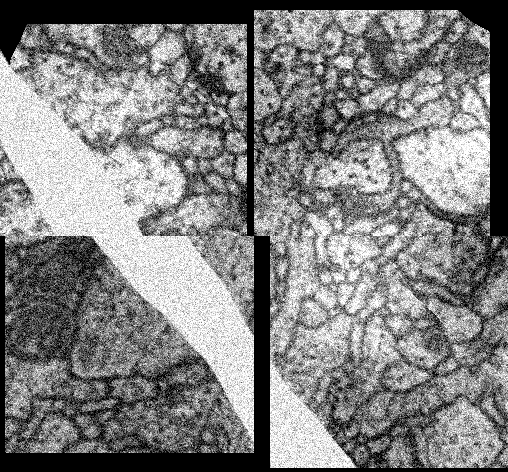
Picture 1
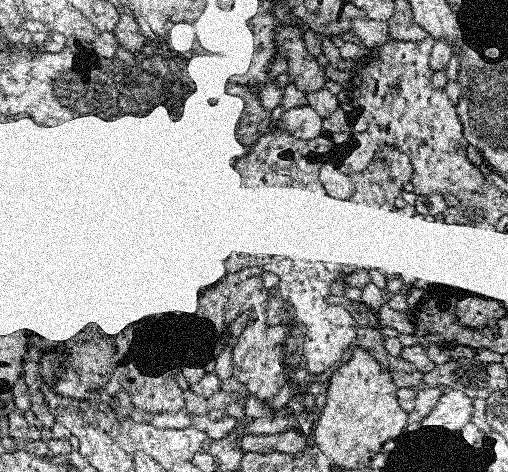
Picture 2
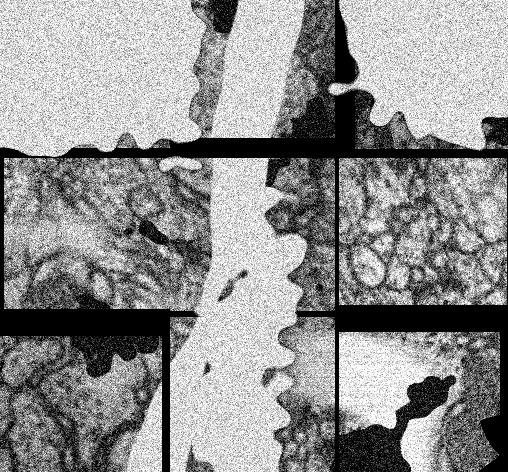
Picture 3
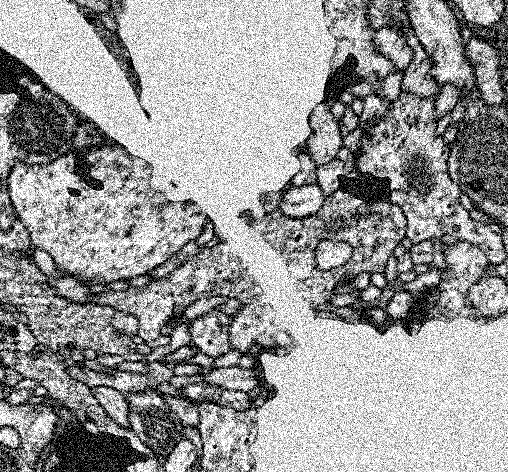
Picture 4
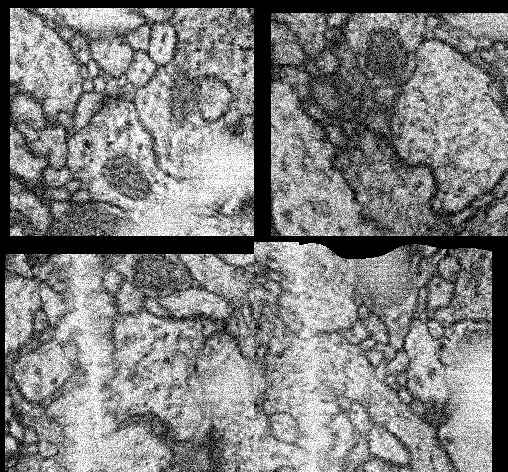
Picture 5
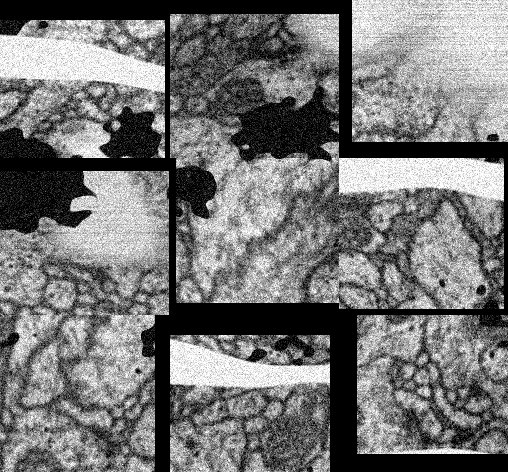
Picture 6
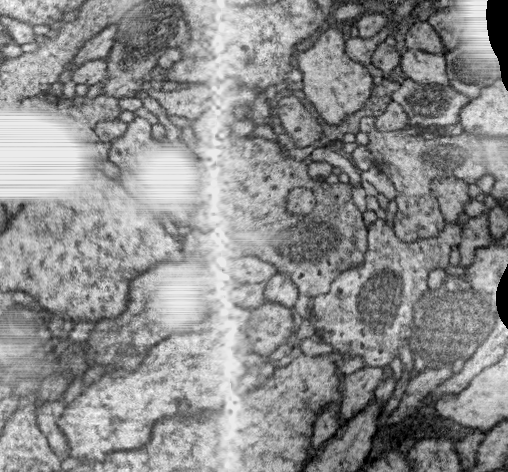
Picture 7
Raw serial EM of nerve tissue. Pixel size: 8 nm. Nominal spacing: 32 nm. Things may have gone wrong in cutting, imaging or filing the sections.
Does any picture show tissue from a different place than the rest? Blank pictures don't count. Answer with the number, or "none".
none

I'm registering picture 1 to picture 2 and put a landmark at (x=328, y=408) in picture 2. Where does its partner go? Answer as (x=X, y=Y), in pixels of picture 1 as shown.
(x=427, y=189)

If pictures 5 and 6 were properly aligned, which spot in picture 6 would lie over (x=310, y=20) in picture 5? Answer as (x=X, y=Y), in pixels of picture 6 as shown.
(x=254, y=21)

